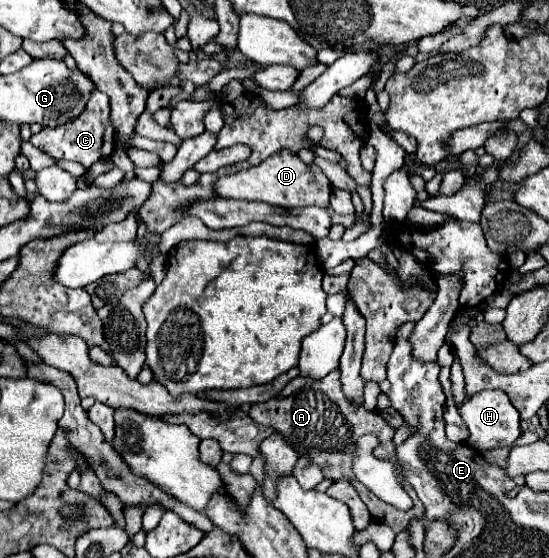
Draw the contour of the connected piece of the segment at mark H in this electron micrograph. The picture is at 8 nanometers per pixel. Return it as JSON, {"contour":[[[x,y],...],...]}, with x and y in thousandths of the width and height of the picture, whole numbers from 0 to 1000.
{"contour":[[[889,699],[889,703],[871,703],[867,710],[856,710],[838,728],[838,746],[845,749],[849,767],[856,774],[849,796],[867,810],[882,810],[882,806],[893,806],[893,803],[914,803],[914,799],[933,803],[936,792],[951,778],[951,771],[947,771],[947,742],[933,728],[929,713],[918,710],[918,703]]]}

